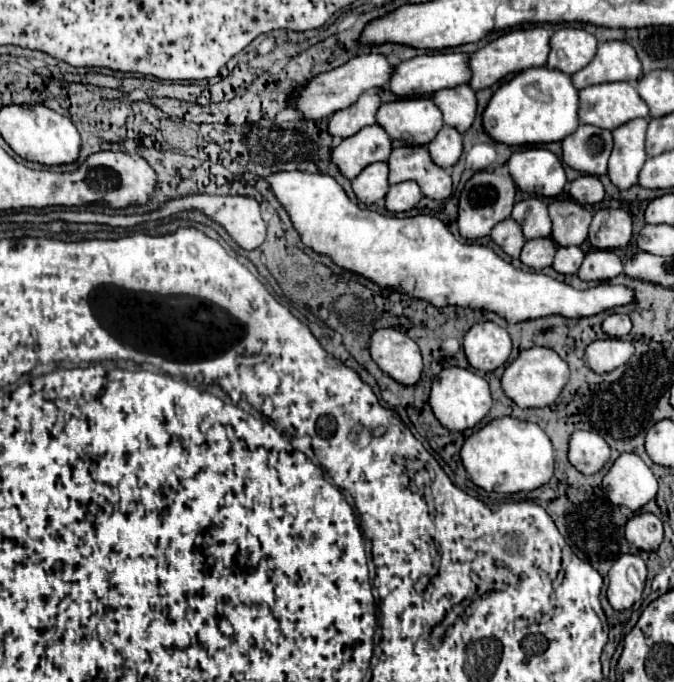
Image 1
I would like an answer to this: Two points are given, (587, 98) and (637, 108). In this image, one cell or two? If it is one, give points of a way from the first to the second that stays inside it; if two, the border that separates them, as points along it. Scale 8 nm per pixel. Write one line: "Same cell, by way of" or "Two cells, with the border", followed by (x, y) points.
Same cell, by way of (605, 93)

